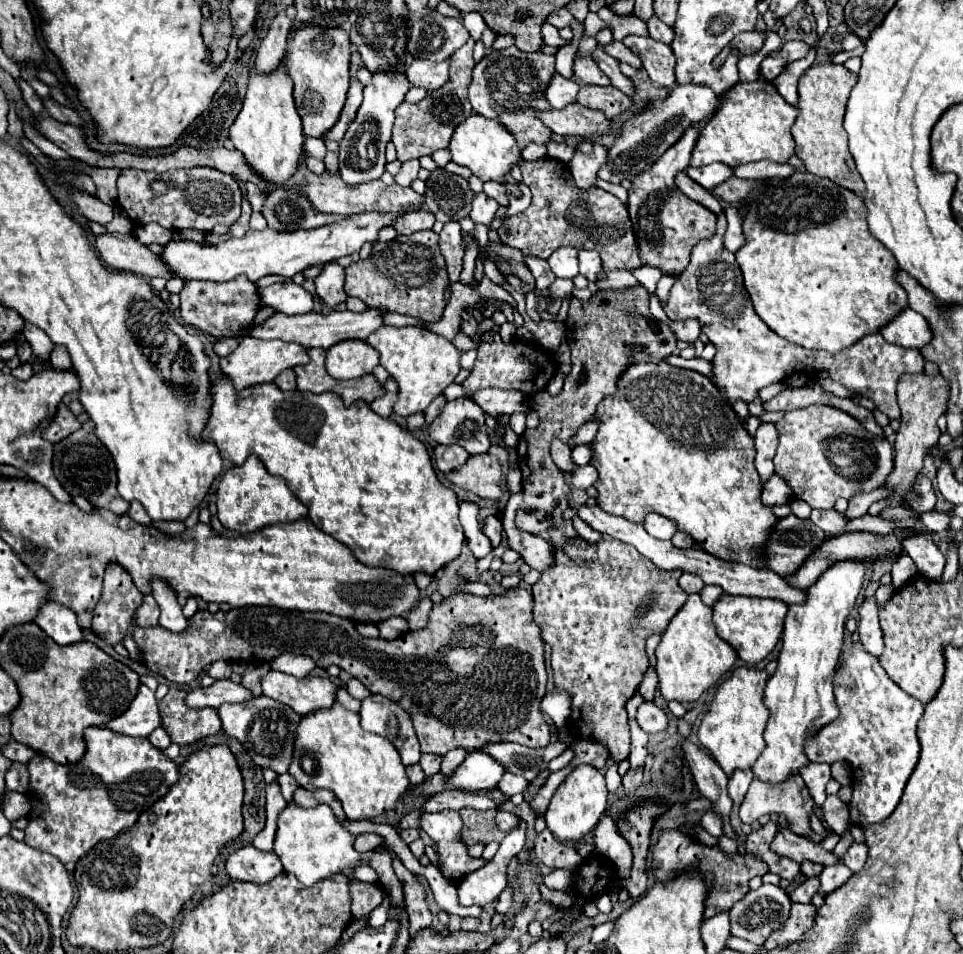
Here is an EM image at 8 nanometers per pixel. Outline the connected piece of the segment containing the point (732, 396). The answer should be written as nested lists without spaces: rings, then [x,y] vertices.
[[[725,214],[717,216],[717,232],[707,240],[699,240],[691,252],[689,266],[679,274],[677,282],[669,290],[669,298],[663,306],[669,320],[699,318],[703,332],[709,336],[717,354],[713,358],[715,382],[727,396],[727,402],[743,400],[753,402],[759,396],[759,390],[783,382],[791,372],[805,372],[809,378],[831,378],[845,384],[849,390],[859,392],[861,396],[871,398],[877,408],[887,414],[891,420],[899,418],[899,406],[895,396],[897,378],[901,374],[923,372],[923,356],[919,350],[903,348],[883,340],[879,332],[863,336],[851,348],[841,350],[839,356],[833,356],[823,350],[807,350],[785,338],[777,336],[753,310],[753,304],[743,288],[741,268],[735,260],[735,254],[723,248],[723,234],[727,230]]]

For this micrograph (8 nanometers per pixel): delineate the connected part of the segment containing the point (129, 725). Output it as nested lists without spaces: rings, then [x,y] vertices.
[[[139,686],[135,700],[129,704],[127,712],[103,724],[103,728],[111,728],[111,732],[121,736],[147,738],[155,728],[161,726],[161,714],[157,708],[157,698],[147,686]]]

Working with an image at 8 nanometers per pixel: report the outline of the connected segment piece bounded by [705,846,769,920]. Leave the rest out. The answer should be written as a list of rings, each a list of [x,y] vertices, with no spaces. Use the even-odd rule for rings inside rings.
[[[719,846],[709,848],[709,864],[715,866],[715,884],[705,902],[705,920],[729,910],[735,900],[749,892],[749,880],[769,872],[767,864],[751,854],[725,854]]]

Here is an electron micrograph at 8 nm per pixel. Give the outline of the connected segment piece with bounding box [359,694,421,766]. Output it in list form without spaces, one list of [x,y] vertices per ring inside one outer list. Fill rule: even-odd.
[[[371,694],[363,700],[359,714],[363,730],[387,738],[399,750],[401,762],[405,766],[419,762],[421,750],[415,728],[411,724],[411,716],[407,716],[407,712],[399,708],[399,704],[387,700],[385,696]]]

